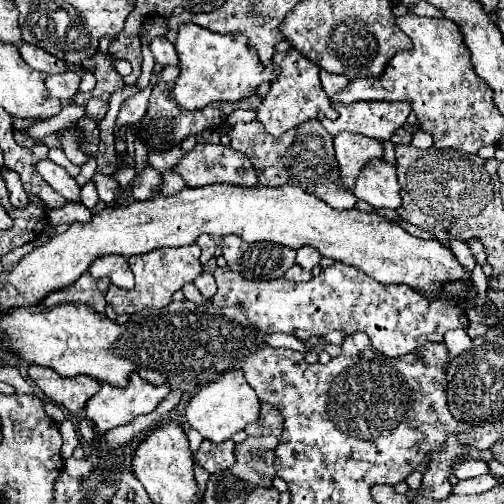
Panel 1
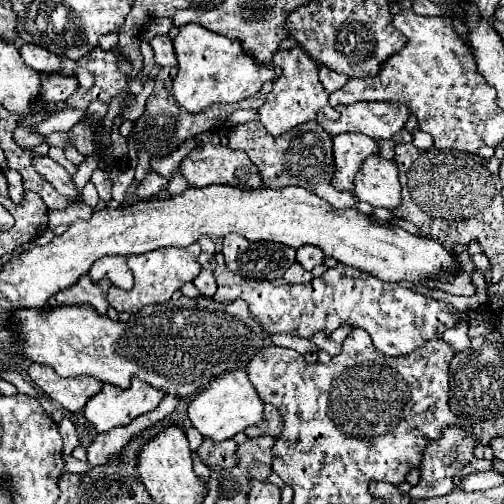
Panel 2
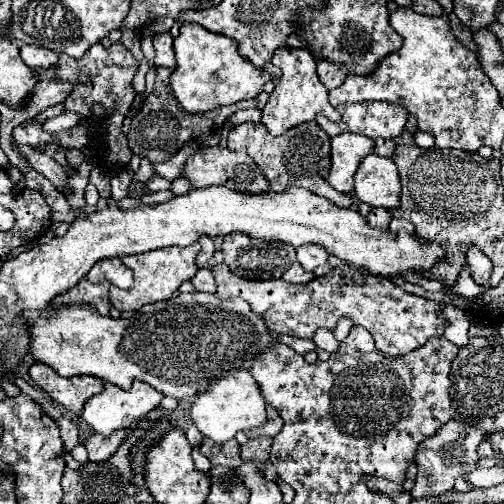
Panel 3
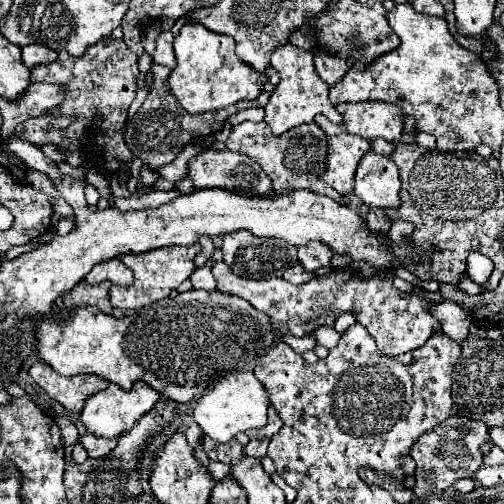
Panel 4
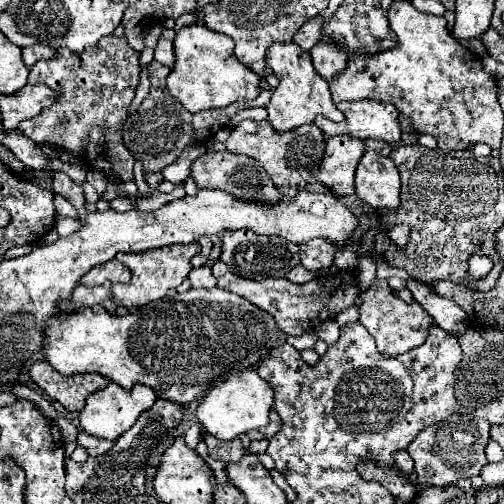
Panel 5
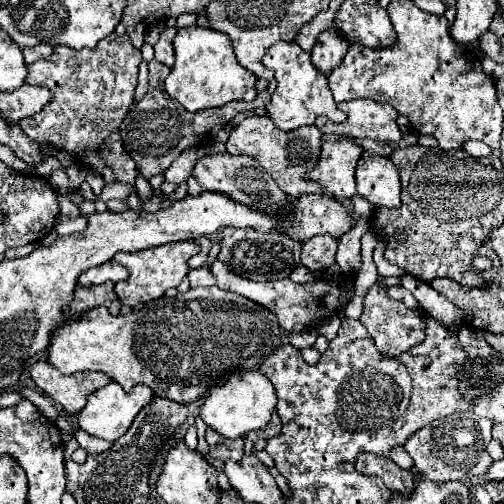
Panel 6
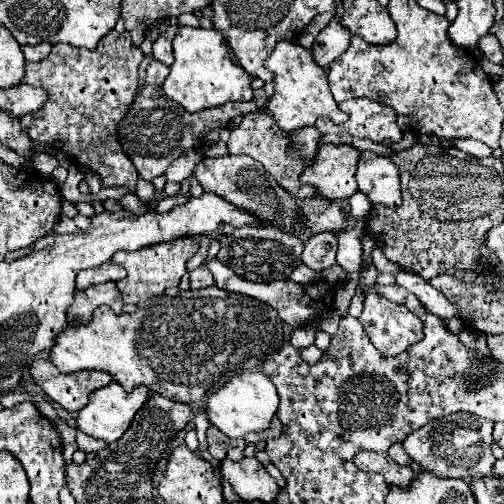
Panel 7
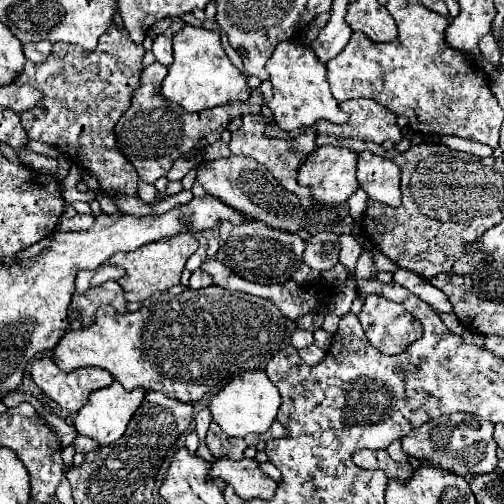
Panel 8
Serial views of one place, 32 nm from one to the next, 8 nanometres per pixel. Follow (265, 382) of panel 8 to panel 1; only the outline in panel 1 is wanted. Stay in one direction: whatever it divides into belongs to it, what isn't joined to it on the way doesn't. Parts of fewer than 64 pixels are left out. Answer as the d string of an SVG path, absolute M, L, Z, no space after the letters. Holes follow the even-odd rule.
M232 370L222 374L216 382L198 390L186 408L186 420L194 430L198 430L206 440L222 442L232 438L236 432L244 430L248 424L260 418L260 400L250 384L246 384L244 374L240 370Z

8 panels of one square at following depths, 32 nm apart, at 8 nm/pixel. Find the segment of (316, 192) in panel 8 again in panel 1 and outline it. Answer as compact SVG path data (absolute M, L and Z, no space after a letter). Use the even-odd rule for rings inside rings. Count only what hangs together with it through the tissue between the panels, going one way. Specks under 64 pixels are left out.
M350 132L334 136L334 150L340 168L340 186L350 190L364 164L370 158L382 158L382 144L378 140Z

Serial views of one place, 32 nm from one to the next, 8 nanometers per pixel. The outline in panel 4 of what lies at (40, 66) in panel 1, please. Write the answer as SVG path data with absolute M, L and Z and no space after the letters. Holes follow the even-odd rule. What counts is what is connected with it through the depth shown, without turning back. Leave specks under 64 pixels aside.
M32 44L32 46L22 46L22 60L28 68L34 68L38 64L48 64L52 60L56 60L56 52L48 46L40 46L40 44Z

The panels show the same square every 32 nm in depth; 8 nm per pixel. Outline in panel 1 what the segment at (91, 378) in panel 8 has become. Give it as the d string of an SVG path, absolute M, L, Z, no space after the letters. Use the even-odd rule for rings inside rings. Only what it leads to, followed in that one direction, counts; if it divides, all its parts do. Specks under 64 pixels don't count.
M34 364L28 368L28 376L50 400L62 404L70 412L80 412L102 386L96 378L90 376L62 378L52 368Z

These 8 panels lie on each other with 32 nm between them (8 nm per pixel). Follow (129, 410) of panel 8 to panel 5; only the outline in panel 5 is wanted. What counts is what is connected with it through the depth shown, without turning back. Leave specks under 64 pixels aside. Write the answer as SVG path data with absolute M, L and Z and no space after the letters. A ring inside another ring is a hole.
M110 382L106 388L94 392L92 396L88 396L86 406L80 412L80 426L82 426L82 430L86 430L88 434L92 434L96 438L118 440L126 430L132 428L132 424L136 422L140 412L144 412L146 408L150 408L154 404L156 398L158 398L156 392L148 386L144 386L144 384L136 384L130 392L126 392L118 384Z

